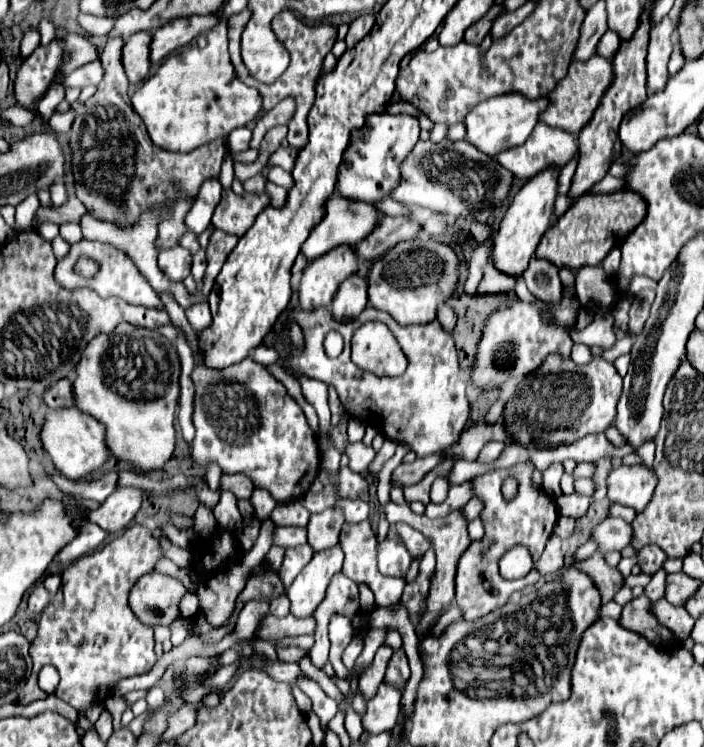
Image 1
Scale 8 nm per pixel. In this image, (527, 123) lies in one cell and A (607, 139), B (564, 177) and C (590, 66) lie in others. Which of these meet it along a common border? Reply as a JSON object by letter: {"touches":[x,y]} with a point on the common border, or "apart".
{"A":"apart","B":"apart","C":{"touches":[546,108]}}

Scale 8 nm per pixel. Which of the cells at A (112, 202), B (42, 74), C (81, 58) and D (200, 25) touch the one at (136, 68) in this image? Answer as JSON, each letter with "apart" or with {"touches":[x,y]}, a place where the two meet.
{"A":{"touches":[123,65]},"B":"apart","C":"apart","D":{"touches":[150,50]}}

